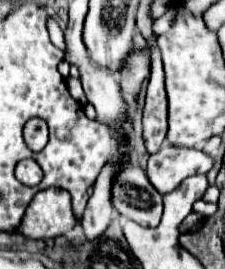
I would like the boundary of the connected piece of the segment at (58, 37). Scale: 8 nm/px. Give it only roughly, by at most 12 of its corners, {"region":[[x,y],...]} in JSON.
{"region":[[54,18],[48,20],[48,32],[54,46],[66,52],[64,32]]}

